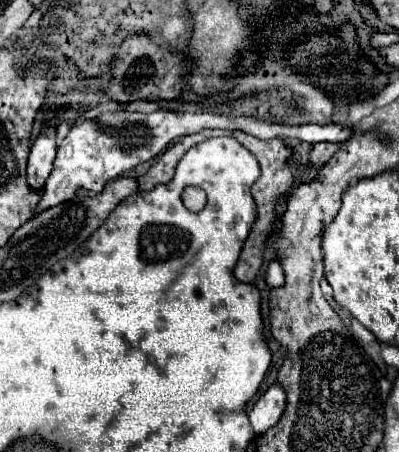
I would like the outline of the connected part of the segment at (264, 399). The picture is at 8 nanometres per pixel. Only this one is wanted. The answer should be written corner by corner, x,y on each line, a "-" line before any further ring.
276,382
260,396
260,400
254,404
252,412
248,414
254,434
262,434
262,432
270,430
280,420
284,408
286,408
286,392

